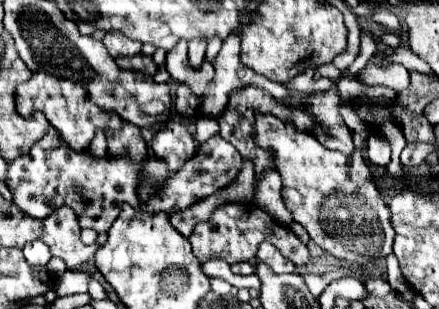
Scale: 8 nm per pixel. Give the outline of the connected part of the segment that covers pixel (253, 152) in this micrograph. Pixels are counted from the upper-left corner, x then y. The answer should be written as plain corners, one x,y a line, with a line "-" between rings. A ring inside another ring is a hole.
244,85
244,87
240,87
240,89
234,89
232,93
230,93
230,101
228,101
228,109
224,111
224,115
218,119
218,123
220,123
220,135
228,141
228,143
232,143
238,151
240,151
240,155
244,157
244,159
250,159
252,161
252,165
254,165
254,179
256,181
260,181
264,175
266,175
266,171
274,171
274,167
276,167
276,157
274,157
274,153
272,153
272,149
262,149
262,147
258,147
256,145
256,141
254,141
254,113
256,111
264,111
264,113
272,113
272,115
276,115
276,117
280,117
280,119
288,119
288,121
292,121
292,125
298,129
298,131
304,131
304,133
312,133
314,135
314,131
316,129
320,129
322,125
312,117
312,115
308,115
306,111
302,111
300,107
294,107
294,105
286,105
286,103
282,103
282,101
278,101
276,97
272,97
270,93
266,93
264,89
260,89
260,87
256,87
256,85

